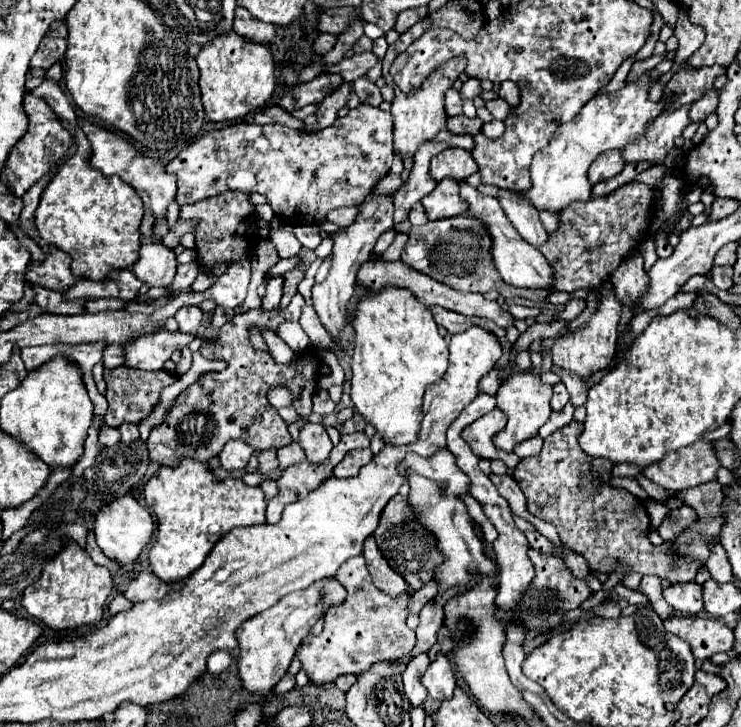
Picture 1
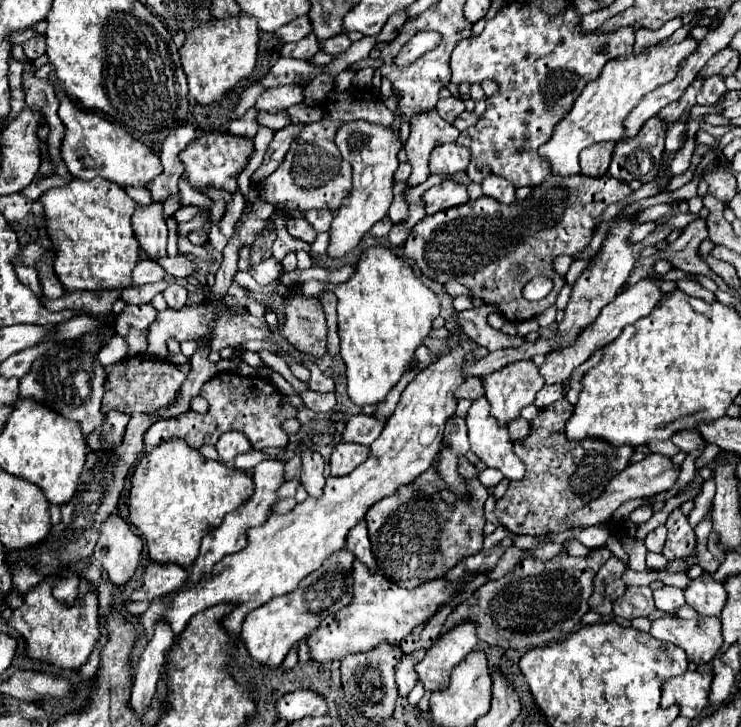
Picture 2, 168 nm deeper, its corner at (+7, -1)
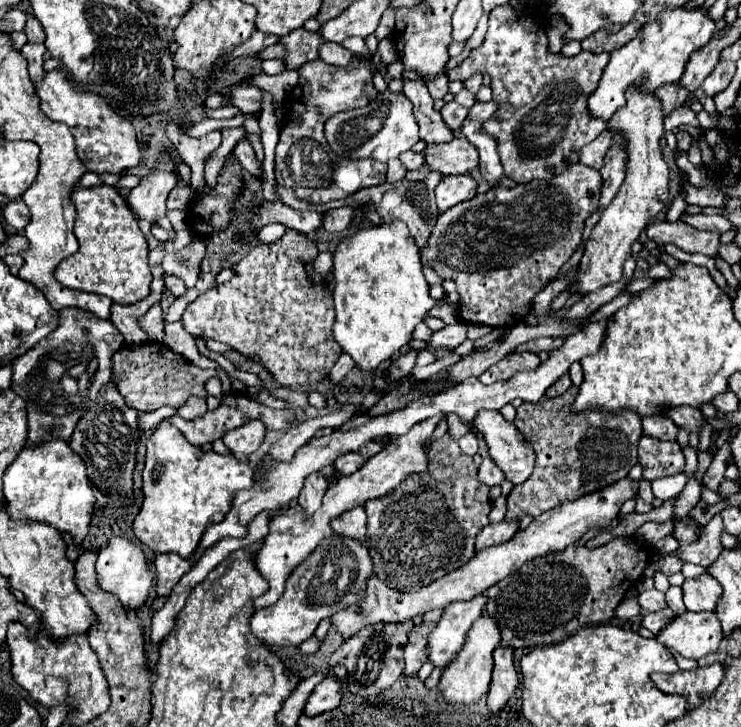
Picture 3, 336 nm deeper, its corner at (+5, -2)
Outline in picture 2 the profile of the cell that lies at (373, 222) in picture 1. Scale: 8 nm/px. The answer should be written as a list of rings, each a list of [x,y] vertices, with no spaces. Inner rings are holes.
[[[349,122],[339,128],[335,136],[335,144],[341,150],[341,156],[349,160],[353,166],[353,190],[351,196],[347,196],[341,202],[341,208],[337,210],[333,224],[331,224],[331,240],[327,254],[331,258],[341,258],[347,252],[351,252],[361,238],[371,230],[373,224],[383,220],[389,212],[389,206],[393,202],[393,172],[397,170],[397,152],[401,148],[399,136],[393,134],[389,128],[383,126],[371,126],[369,122]],[[371,166],[369,176],[363,176],[363,170]]]

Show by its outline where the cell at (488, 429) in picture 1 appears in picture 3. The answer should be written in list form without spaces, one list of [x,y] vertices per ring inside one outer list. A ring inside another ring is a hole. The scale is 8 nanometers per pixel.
[[[481,411],[481,415],[477,415],[477,431],[485,439],[491,459],[505,473],[507,481],[519,485],[531,477],[535,465],[533,447],[499,411]]]

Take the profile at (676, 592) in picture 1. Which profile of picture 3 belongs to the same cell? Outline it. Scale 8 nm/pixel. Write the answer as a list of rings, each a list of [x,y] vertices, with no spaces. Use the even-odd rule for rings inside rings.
[[[651,589],[651,591],[643,591],[639,595],[639,605],[645,613],[649,611],[659,611],[659,609],[665,609],[667,603],[665,603],[665,593],[657,591],[657,589]]]

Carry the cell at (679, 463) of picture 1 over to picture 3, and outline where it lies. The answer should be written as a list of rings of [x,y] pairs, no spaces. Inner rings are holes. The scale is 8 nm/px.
[[[625,477],[625,479],[621,479],[617,483],[611,483],[611,485],[599,489],[595,493],[583,495],[583,497],[579,497],[575,501],[561,503],[561,505],[537,515],[527,529],[517,531],[509,541],[487,547],[485,551],[477,553],[467,565],[459,567],[453,573],[443,575],[441,579],[433,581],[427,587],[421,587],[415,593],[393,591],[393,589],[385,587],[385,583],[381,583],[377,579],[377,575],[373,575],[373,579],[369,579],[369,583],[367,583],[367,593],[361,599],[361,603],[355,603],[355,605],[345,607],[343,611],[337,611],[337,615],[333,615],[333,625],[347,639],[349,635],[355,635],[357,631],[361,631],[361,627],[367,627],[367,625],[373,625],[373,623],[399,623],[399,621],[423,615],[423,613],[427,613],[431,609],[445,607],[445,605],[449,605],[453,601],[471,599],[471,597],[487,591],[497,581],[505,579],[509,573],[517,571],[523,563],[527,563],[527,561],[531,561],[535,557],[547,555],[549,551],[561,551],[561,549],[573,545],[589,529],[607,527],[613,521],[613,517],[619,515],[619,509],[623,505],[623,501],[629,499],[629,497],[635,497],[635,493],[637,493],[637,485],[633,485],[631,479]]]

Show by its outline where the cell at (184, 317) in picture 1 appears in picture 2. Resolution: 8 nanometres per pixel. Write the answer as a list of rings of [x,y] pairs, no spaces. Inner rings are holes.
[[[169,286],[165,292],[163,292],[165,300],[167,300],[167,306],[173,308],[173,310],[181,310],[185,304],[187,304],[187,290],[183,286]]]

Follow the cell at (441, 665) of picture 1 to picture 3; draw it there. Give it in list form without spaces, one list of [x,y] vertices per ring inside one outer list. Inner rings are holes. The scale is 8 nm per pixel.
[[[481,593],[469,601],[449,603],[443,609],[441,619],[429,633],[429,659],[435,667],[445,669],[451,663],[453,655],[457,655],[461,643],[465,641],[469,627],[473,625],[473,619],[483,613],[485,603],[487,595]]]

